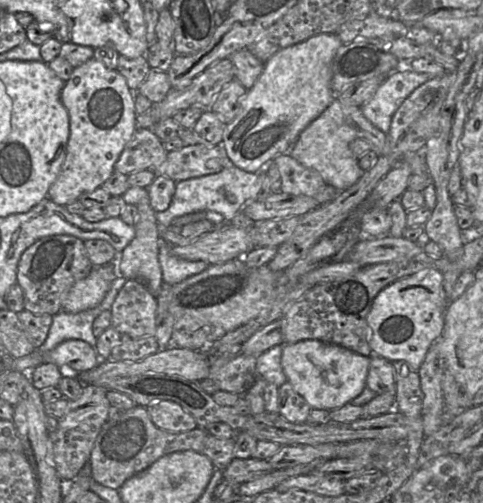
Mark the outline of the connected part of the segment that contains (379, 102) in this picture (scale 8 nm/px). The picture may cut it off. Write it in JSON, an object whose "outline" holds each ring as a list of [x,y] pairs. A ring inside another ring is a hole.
{"outline":[[[402,61],[396,71],[390,73],[373,97],[361,106],[363,115],[378,129],[387,134],[394,113],[403,101],[420,85],[432,77],[409,69],[410,61]]]}

